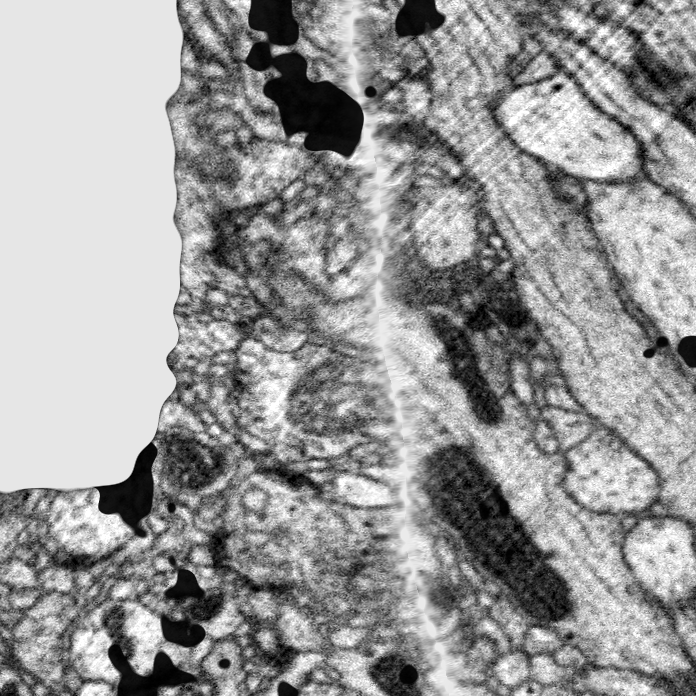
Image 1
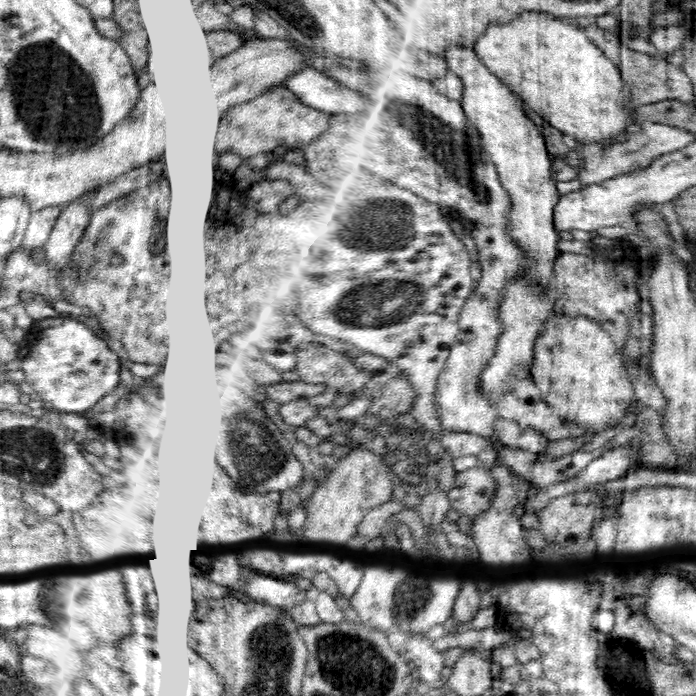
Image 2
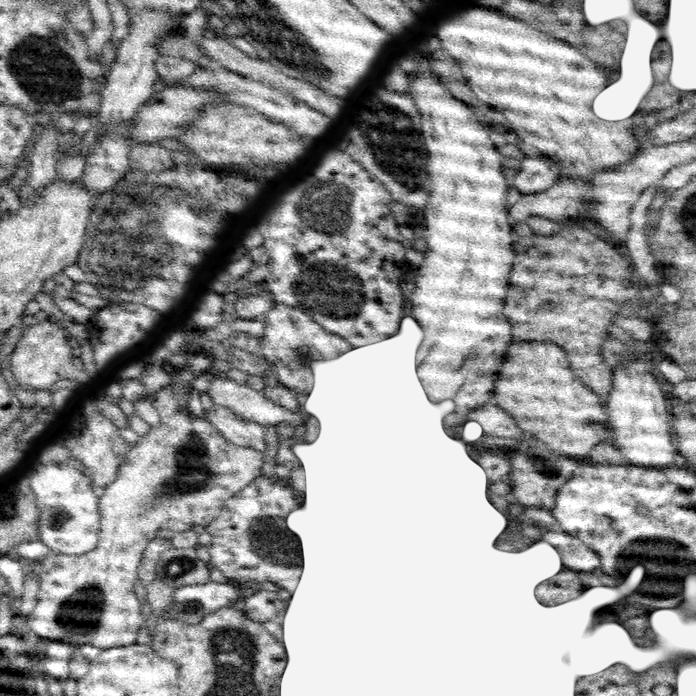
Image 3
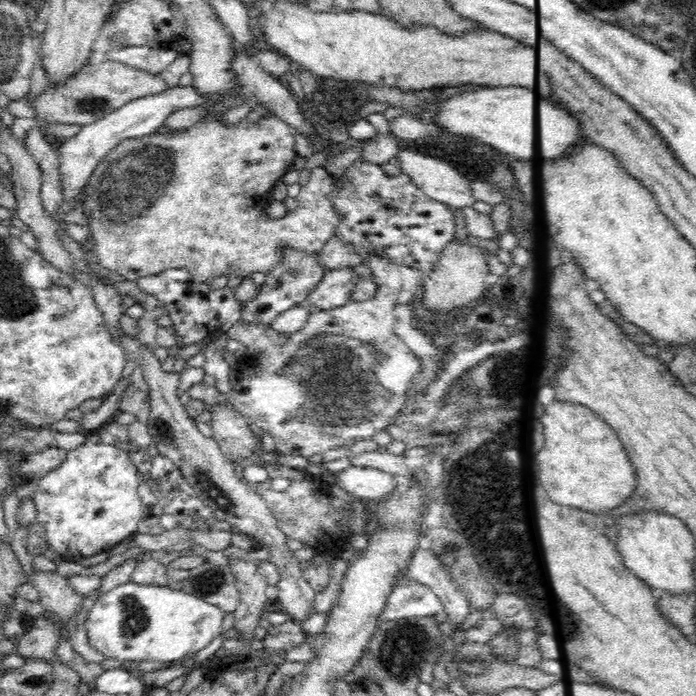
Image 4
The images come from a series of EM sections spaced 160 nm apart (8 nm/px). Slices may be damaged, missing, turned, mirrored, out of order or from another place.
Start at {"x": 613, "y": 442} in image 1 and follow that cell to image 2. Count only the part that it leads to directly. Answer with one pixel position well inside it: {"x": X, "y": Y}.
{"x": 573, "y": 361}

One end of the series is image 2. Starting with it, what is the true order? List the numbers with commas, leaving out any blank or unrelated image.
2, 3, 4, 1

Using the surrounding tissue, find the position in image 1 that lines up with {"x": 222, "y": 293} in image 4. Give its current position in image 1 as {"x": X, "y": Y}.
{"x": 211, "y": 320}

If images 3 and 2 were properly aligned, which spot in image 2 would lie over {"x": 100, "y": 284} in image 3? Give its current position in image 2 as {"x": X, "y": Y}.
{"x": 50, "y": 304}

